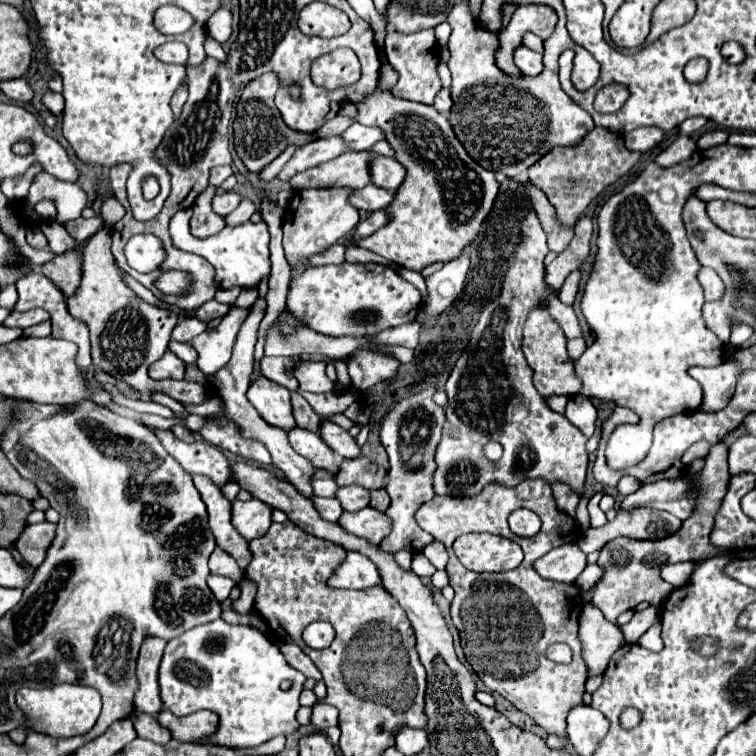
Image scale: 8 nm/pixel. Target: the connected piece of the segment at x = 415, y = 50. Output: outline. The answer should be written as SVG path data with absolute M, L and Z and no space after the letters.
M389 30L387 38L385 38L385 56L387 56L389 64L393 66L393 70L399 74L399 80L391 90L393 96L401 98L401 100L411 100L411 102L431 106L435 94L441 88L441 82L437 76L439 46L437 46L433 30L423 30L423 32L415 32L415 34L399 34L399 32Z

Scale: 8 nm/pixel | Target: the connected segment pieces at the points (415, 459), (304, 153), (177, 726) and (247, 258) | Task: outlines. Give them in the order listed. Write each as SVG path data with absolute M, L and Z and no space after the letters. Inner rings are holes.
M429 386L427 390L423 390L417 396L405 398L403 400L405 406L403 406L403 402L397 404L385 416L383 426L381 426L381 444L387 450L389 466L391 466L389 468L389 480L385 486L385 490L391 498L391 504L389 504L385 514L391 518L393 530L379 544L379 548L387 554L397 554L399 550L407 550L411 556L415 556L415 554L421 554L423 548L435 540L429 532L421 530L415 522L417 508L435 496L433 484L431 484L431 472L435 468L433 456L435 456L435 448L439 444L439 438L441 438L439 420L441 420L443 412L439 406L433 404L435 392L431 392L431 388L433 386ZM399 422L401 422L401 426L399 426Z
M339 136L331 138L319 138L313 140L311 144L305 144L303 148L297 148L297 152L291 156L291 160L283 166L283 170L277 174L277 180L289 180L299 172L305 172L313 166L319 166L323 162L329 162L331 158L337 158L343 154L347 148L339 140Z
M163 710L157 719L165 728L171 730L175 740L181 742L199 742L219 730L219 716L211 710L201 710L183 718L177 718L171 712Z
M191 208L179 210L169 223L169 232L173 238L173 244L180 250L203 256L213 268L215 268L215 286L217 288L233 288L233 286L255 286L263 276L269 274L271 262L269 262L269 230L265 222L247 222L235 228L223 228L217 236L211 238L195 238L189 232L189 218Z

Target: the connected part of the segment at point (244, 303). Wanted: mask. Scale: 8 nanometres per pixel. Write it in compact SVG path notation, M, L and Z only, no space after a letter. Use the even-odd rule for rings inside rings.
M242 289L238 299L235 304L239 307L248 308L254 304L255 300L258 298L258 289Z

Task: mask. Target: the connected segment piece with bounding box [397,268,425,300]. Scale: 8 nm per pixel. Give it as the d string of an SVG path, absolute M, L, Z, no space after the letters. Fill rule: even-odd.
M397 268L397 272L399 272L399 276L405 278L407 282L415 284L415 286L421 290L421 296L423 296L423 300L425 300L425 280L423 280L421 272L413 272L413 270L407 270L407 268Z

